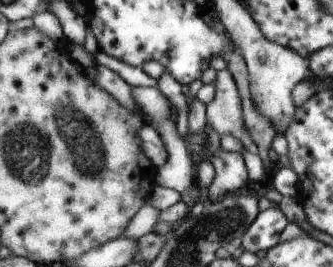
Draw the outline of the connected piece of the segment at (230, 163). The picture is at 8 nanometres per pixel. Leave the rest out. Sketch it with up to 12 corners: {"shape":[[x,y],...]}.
{"shape":[[225,145],[210,159],[209,200],[220,202],[247,184],[239,152]]}

